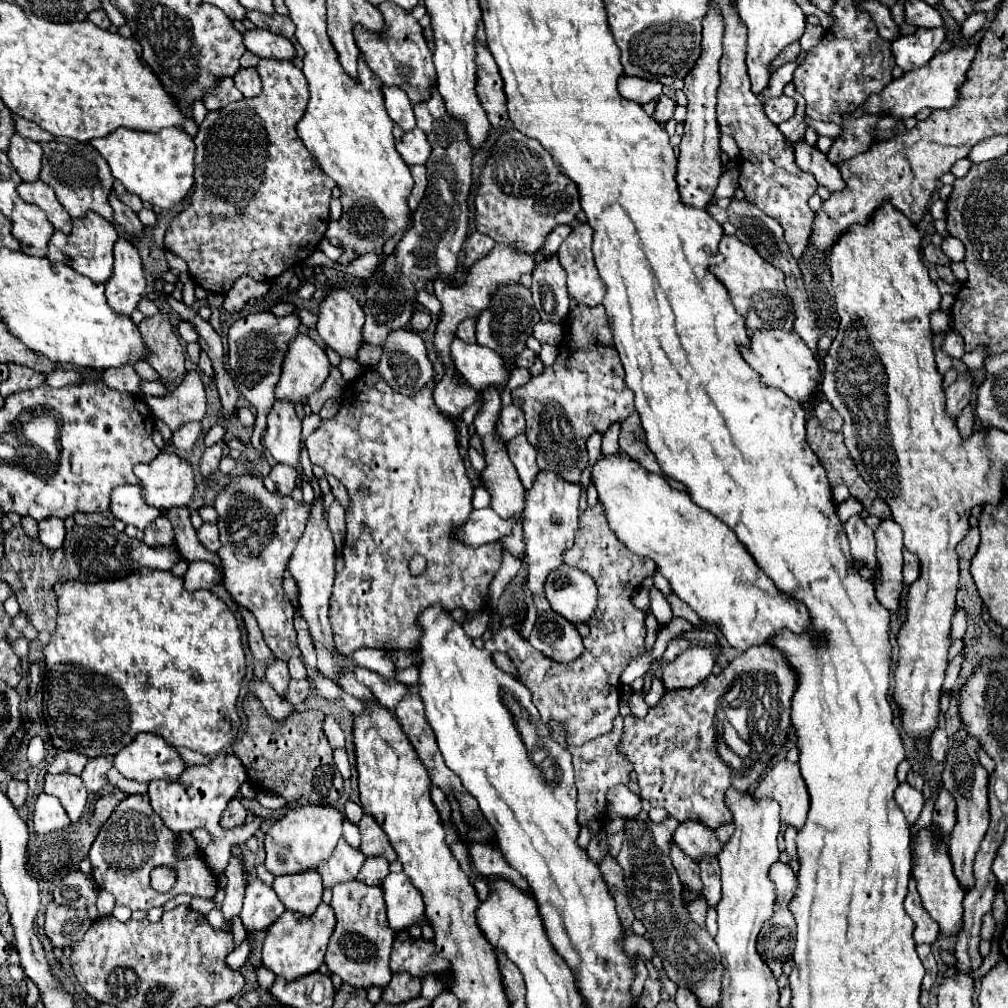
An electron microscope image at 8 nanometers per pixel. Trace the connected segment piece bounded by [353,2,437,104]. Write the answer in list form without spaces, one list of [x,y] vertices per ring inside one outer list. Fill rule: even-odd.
[[[391,2],[379,4],[377,8],[385,22],[383,32],[371,32],[365,28],[355,28],[355,32],[353,32],[355,42],[357,42],[359,50],[363,52],[369,68],[381,78],[381,82],[385,86],[403,88],[413,104],[429,100],[431,88],[437,82],[435,80],[437,74],[435,74],[435,66],[433,66],[433,54],[427,48],[427,42],[421,32],[423,28],[407,10],[403,10]]]

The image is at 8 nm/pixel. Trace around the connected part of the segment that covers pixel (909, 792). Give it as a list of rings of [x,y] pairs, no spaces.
[[[907,782],[901,784],[897,790],[895,790],[895,800],[899,804],[899,808],[903,810],[905,818],[909,824],[915,824],[921,810],[923,810],[923,804],[925,804],[925,798],[923,798],[923,792],[911,788]]]

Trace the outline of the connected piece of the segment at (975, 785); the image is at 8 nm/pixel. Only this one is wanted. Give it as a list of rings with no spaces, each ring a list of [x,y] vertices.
[[[963,728],[955,734],[955,744],[947,754],[945,768],[943,768],[943,786],[955,796],[957,802],[957,824],[949,834],[949,856],[955,868],[955,876],[963,890],[973,888],[973,860],[979,850],[979,844],[989,828],[989,800],[987,800],[987,782],[989,774],[977,760],[979,742],[969,738]]]

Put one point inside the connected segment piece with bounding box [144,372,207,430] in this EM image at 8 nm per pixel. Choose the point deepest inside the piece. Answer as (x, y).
(187, 402)

